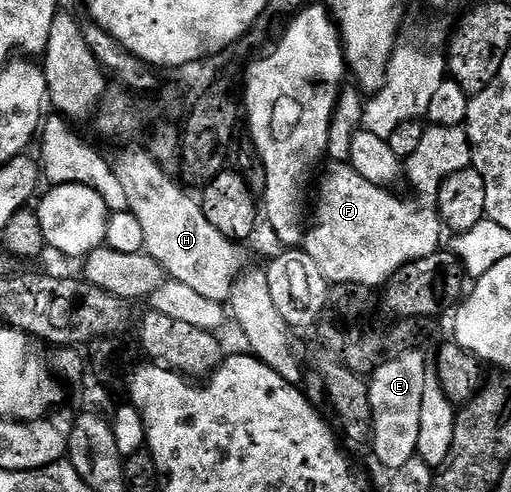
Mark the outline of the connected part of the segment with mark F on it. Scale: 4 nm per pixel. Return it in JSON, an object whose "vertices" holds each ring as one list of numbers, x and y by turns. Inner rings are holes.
{"vertices":[[333,165,322,177,321,188,315,191,317,216,314,219,312,216,311,226,306,230,303,250,315,265,319,265,330,284,358,283,377,289,388,283,412,259,426,259,442,250,443,224,436,210,432,206,416,207,393,193,390,188,367,181,367,177,359,177,357,170,348,165]]}

